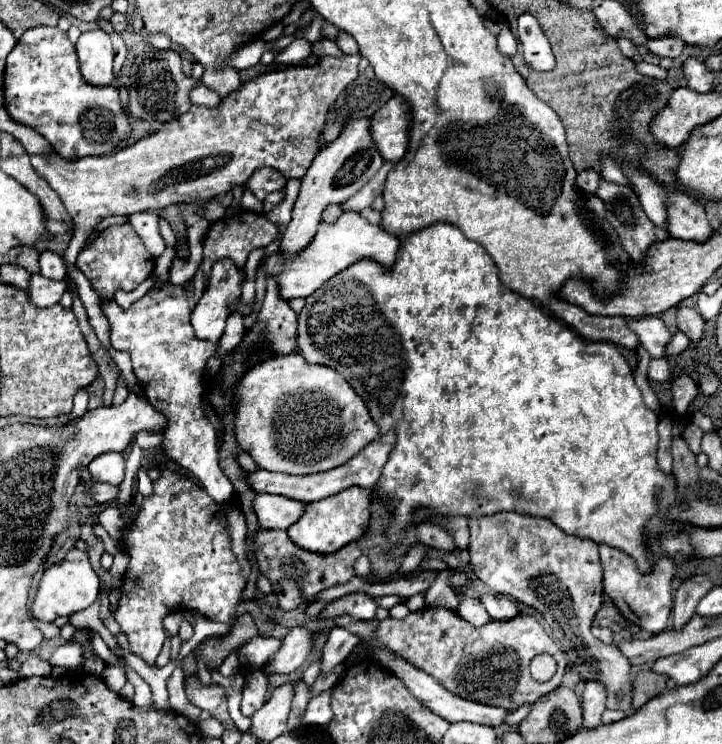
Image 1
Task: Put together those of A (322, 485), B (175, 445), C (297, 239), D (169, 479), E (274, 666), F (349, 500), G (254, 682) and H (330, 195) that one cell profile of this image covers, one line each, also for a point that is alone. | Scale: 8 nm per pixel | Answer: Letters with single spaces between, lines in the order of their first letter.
A
B
C H
D
E
F
G

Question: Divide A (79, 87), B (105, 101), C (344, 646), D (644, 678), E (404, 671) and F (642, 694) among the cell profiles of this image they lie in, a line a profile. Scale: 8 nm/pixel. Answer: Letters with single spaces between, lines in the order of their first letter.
A B
C
D F
E

